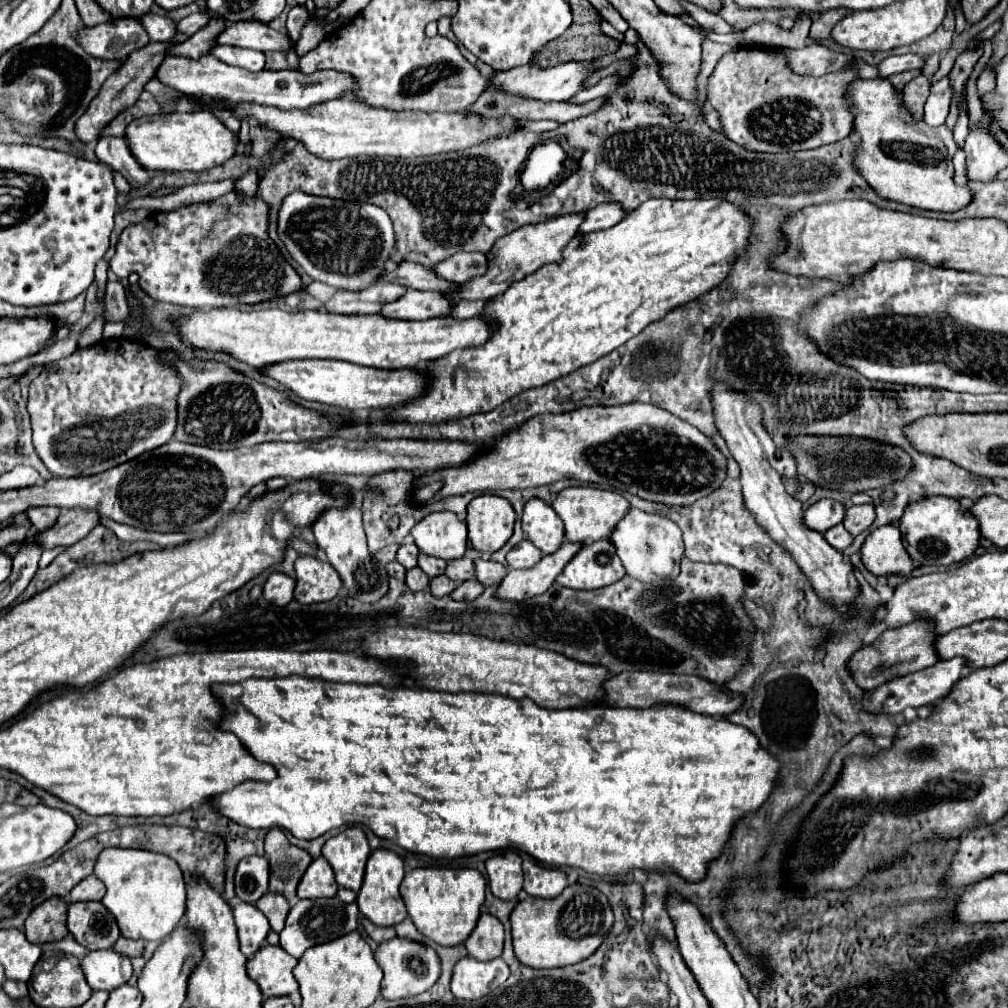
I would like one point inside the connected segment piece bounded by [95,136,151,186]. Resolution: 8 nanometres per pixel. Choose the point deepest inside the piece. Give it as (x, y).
(110, 150)

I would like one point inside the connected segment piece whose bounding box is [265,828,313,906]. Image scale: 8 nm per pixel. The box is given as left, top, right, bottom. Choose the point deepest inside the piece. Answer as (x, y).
(288, 863)

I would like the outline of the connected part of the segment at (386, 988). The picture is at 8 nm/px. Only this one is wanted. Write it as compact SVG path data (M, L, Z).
M395 936L393 940L381 942L375 950L375 960L385 974L383 986L381 986L381 996L387 1000L417 996L417 994L429 990L441 974L441 960L431 946L425 946L421 942L413 942L407 938L399 938L399 936Z

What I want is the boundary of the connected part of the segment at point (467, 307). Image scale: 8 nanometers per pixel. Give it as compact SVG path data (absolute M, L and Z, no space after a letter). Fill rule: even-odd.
M483 300L481 302L459 302L457 308L453 310L453 316L449 318L455 318L455 320L469 320L473 316L477 316L477 312L481 312L483 308Z

